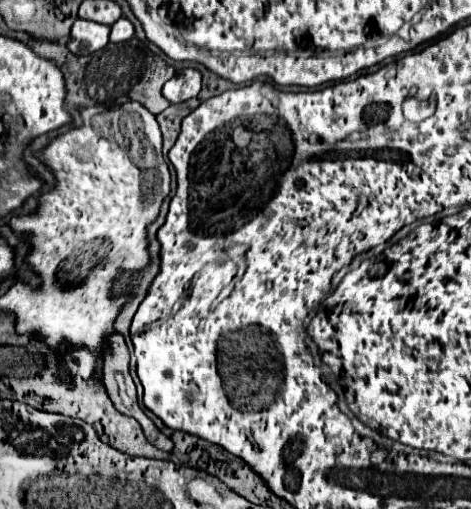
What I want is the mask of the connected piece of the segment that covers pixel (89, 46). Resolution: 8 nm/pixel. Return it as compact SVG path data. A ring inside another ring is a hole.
M77 19L69 35L69 51L73 55L91 55L109 43L109 27Z

